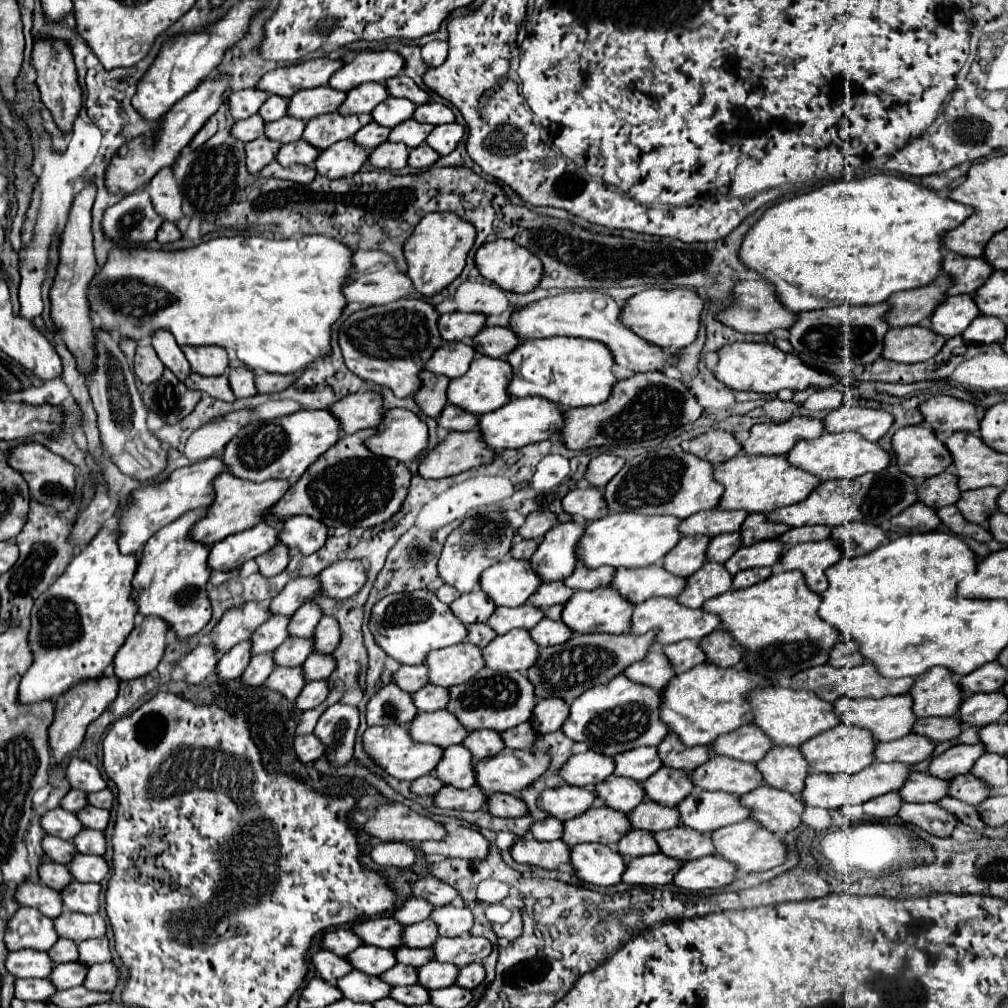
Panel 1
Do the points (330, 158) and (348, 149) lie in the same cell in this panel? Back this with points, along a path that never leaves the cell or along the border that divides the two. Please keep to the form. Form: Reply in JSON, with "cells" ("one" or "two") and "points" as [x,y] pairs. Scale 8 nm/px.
{"cells":"one","points":[[334,162]]}

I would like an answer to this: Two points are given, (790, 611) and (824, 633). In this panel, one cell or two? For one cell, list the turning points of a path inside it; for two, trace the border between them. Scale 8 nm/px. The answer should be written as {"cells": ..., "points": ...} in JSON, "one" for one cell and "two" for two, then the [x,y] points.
{"cells":"one","points":[[808,622]]}

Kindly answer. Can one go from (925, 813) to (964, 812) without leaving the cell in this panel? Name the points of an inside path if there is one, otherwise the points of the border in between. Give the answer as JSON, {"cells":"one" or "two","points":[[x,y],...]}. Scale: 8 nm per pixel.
{"cells":"two","points":[[937,803],[944,810],[950,811],[950,814],[954,814],[959,823]]}

